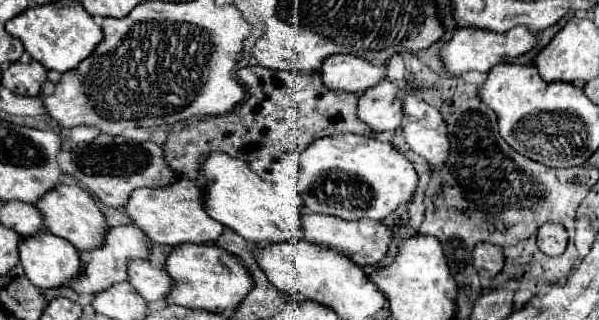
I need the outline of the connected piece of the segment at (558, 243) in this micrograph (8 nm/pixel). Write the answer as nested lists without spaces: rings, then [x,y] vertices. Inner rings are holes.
[[[543,224],[537,230],[537,246],[547,256],[559,256],[567,248],[567,230],[563,224]]]

